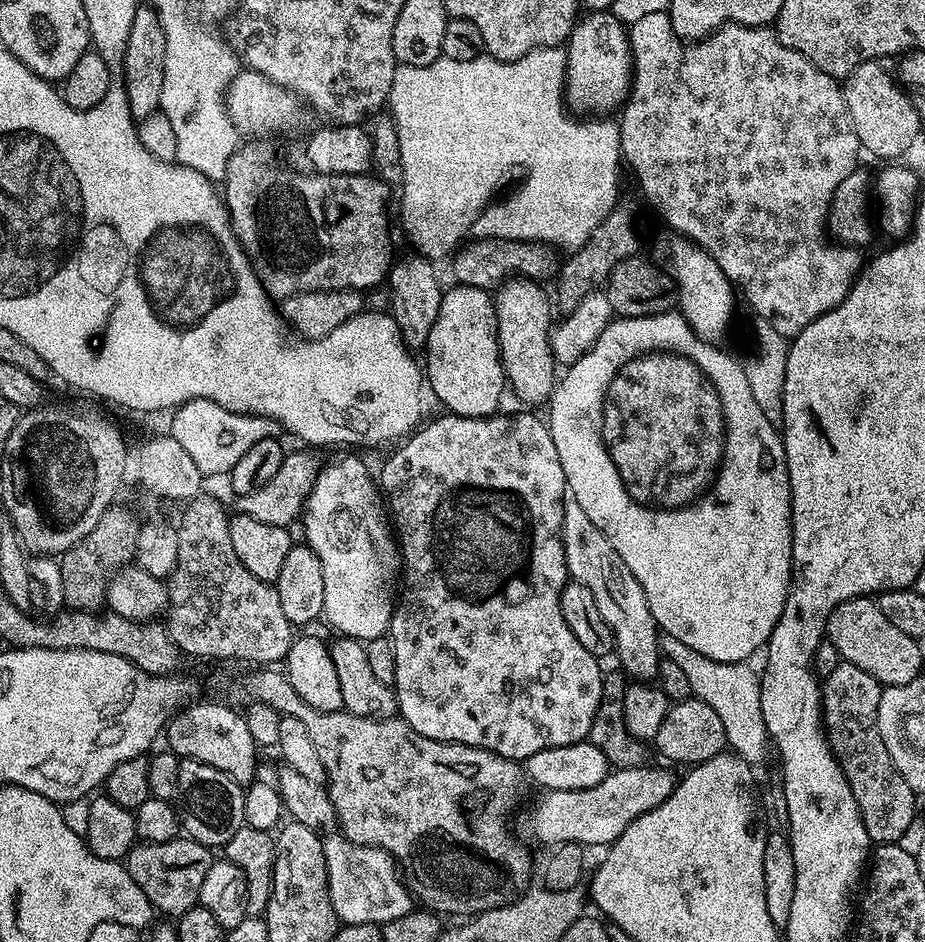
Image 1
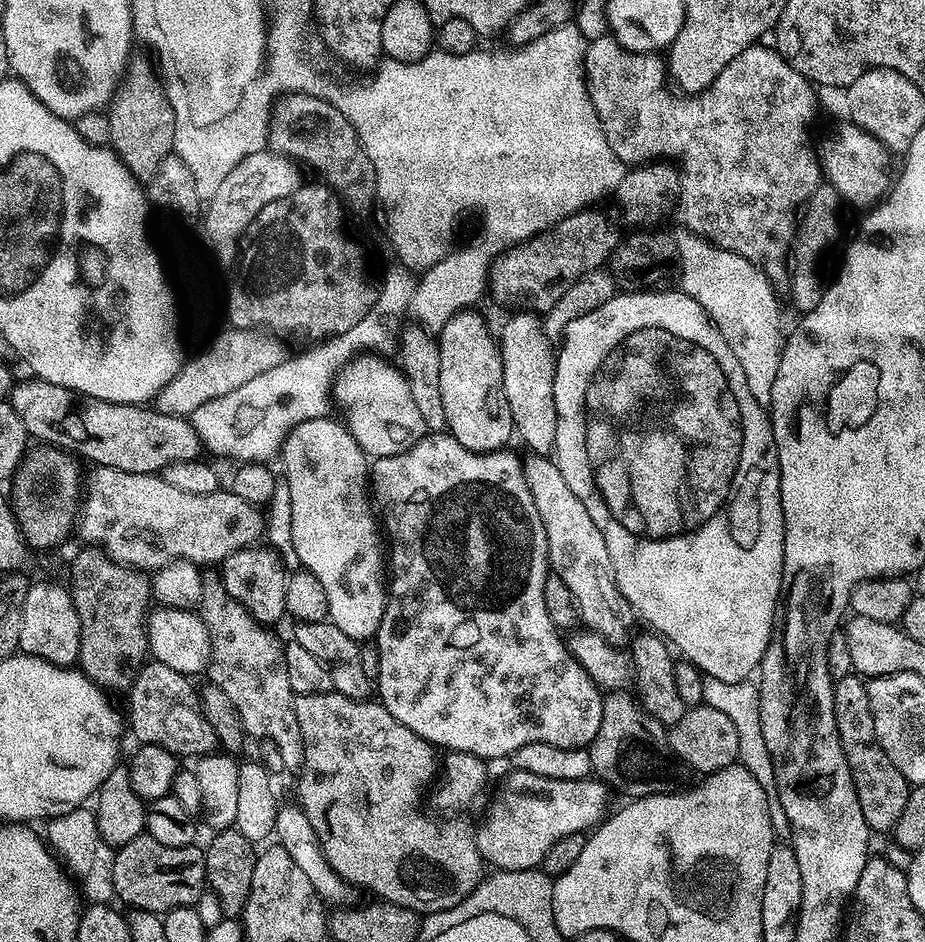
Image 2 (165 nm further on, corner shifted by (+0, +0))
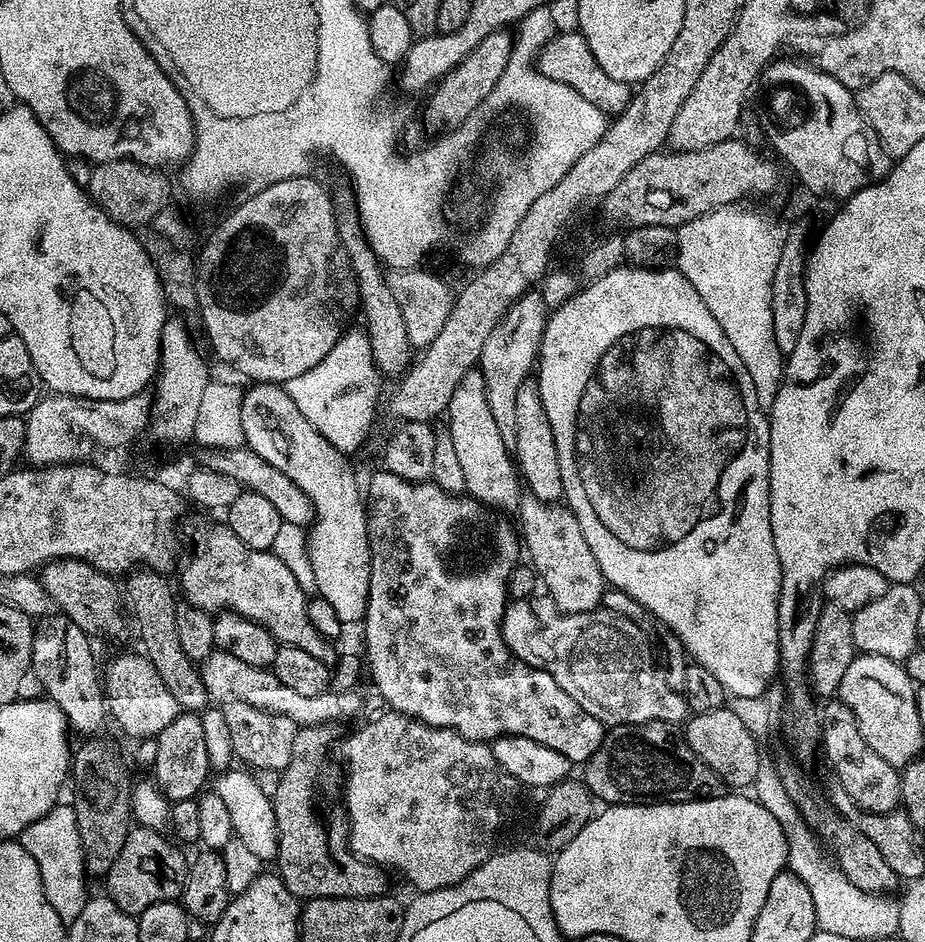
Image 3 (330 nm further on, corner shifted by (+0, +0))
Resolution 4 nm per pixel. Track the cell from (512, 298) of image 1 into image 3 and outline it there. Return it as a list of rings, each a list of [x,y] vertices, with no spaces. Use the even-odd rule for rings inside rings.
[[[529,378],[518,386],[516,400],[517,448],[514,463],[526,485],[527,491],[545,502],[556,502],[564,495],[562,470],[558,466],[558,446],[554,446],[554,430],[550,418],[546,418],[546,406],[542,406],[540,386],[535,379]]]

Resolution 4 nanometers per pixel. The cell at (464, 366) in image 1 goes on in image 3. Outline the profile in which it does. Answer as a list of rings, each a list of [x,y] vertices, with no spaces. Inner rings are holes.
[[[478,370],[467,372],[454,390],[446,409],[446,427],[452,436],[458,463],[462,465],[462,478],[467,495],[485,506],[497,504],[500,508],[515,509],[522,495],[522,480],[513,457],[502,446],[502,434],[490,414],[490,402],[486,400],[484,376]]]

